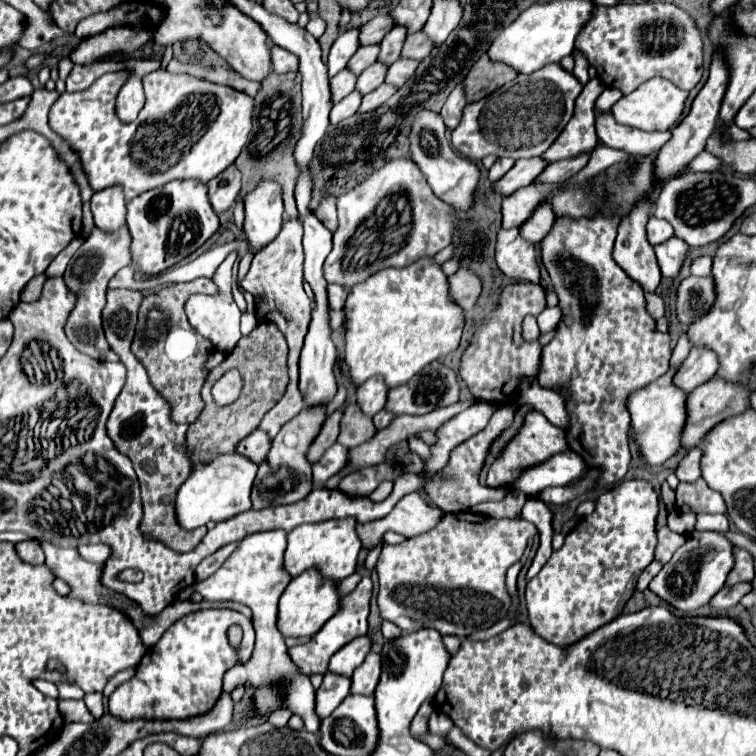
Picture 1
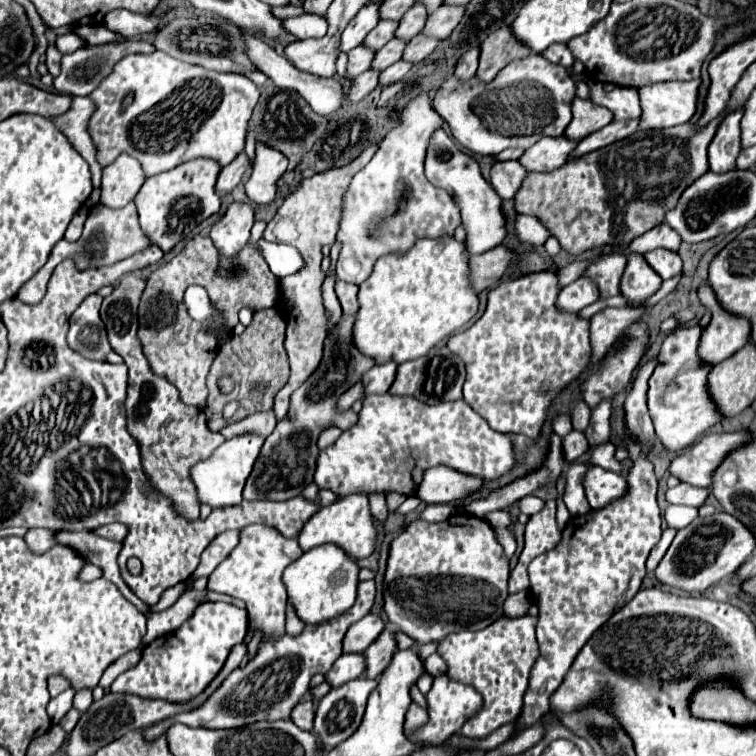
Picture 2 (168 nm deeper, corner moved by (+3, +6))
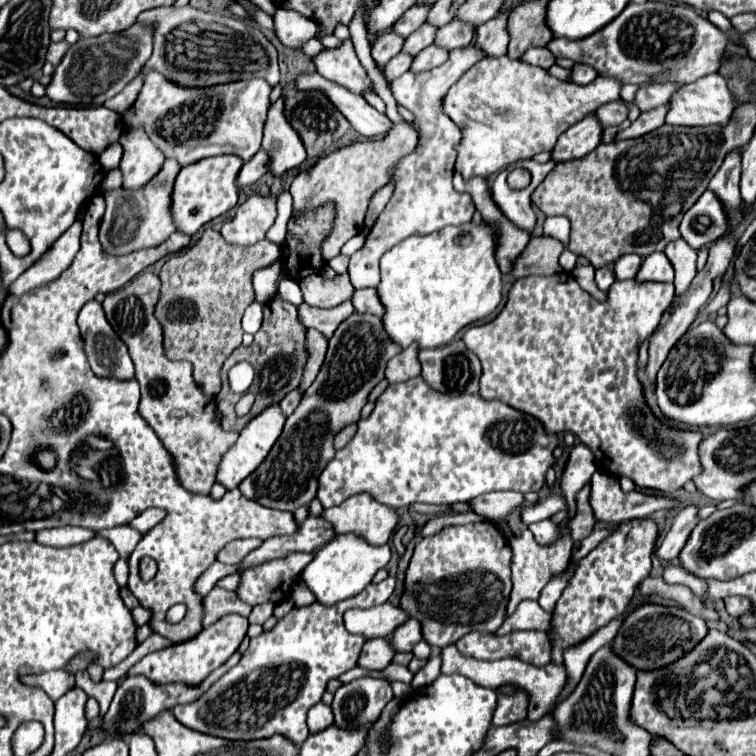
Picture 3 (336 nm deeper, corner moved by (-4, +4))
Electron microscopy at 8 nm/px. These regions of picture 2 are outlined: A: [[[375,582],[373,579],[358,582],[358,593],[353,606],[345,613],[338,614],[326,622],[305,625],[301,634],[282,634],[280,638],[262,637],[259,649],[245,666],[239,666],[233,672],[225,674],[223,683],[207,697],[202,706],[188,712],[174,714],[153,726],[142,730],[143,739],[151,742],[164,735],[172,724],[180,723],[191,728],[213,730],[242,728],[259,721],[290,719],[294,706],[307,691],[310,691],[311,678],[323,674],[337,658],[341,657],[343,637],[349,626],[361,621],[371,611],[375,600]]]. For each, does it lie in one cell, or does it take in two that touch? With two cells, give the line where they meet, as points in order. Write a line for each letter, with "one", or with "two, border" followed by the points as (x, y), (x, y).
A: one

